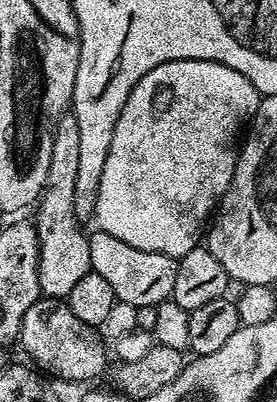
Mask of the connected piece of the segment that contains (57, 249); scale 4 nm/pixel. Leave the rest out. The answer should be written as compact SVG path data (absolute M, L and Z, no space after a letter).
M67 111L56 123L53 133L51 160L48 168L45 186L41 196L38 198L35 210L37 213L33 218L36 227L37 238L40 240L40 259L37 274L42 294L46 298L63 299L70 293L73 286L85 277L92 269L90 267L90 245L88 236L82 231L80 220L74 214L74 191L76 172L79 171L79 125L71 111Z

